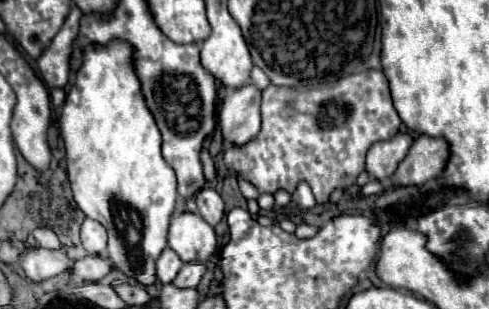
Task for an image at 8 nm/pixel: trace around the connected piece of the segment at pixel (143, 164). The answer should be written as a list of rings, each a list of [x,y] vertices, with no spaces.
[[[114,38],[108,44],[88,44],[82,50],[82,66],[66,96],[60,132],[66,144],[66,170],[78,208],[108,230],[108,256],[114,268],[124,272],[132,284],[150,286],[156,280],[156,260],[166,248],[168,222],[176,208],[176,174],[162,158],[162,136],[146,106],[140,80],[134,70],[134,46]]]

